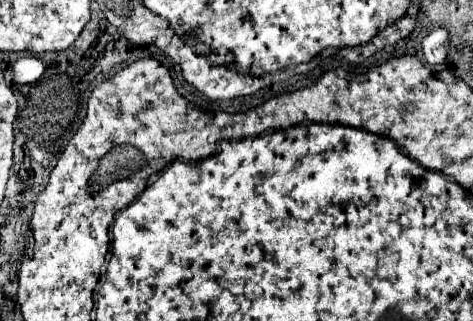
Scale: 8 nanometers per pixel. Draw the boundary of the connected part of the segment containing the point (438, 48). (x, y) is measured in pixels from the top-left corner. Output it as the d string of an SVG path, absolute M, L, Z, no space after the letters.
M435 28L429 36L423 38L421 42L421 50L423 50L423 56L429 64L441 64L445 62L447 58L447 44L449 44L449 38L447 38L447 30L443 28Z

